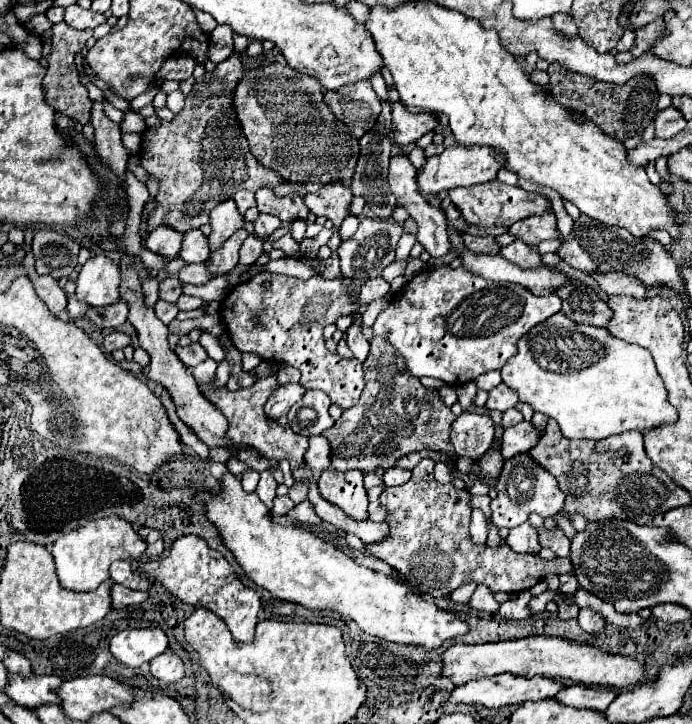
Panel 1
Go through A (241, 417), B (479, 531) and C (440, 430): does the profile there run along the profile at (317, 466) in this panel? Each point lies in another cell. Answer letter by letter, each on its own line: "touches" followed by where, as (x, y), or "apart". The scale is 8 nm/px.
A: touches (305, 452)
B: apart
C: touches (330, 448)

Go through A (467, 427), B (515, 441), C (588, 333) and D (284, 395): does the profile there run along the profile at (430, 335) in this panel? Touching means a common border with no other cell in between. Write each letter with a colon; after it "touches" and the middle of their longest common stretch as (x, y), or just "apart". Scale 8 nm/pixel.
A: apart
B: apart
C: touches (525, 333)
D: apart

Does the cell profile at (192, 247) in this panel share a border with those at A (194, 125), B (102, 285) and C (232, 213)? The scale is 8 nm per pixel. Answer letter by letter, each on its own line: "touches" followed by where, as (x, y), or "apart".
A: touches (190, 229)
B: apart
C: touches (209, 245)

